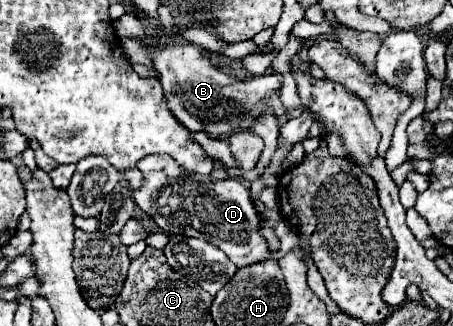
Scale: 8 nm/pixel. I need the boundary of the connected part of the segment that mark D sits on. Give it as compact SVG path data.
M148 155L136 167L142 171L144 185L134 191L134 201L162 231L206 239L224 251L236 267L272 259L262 235L264 219L250 199L250 189L240 179L212 181L208 175L186 173L170 155Z

